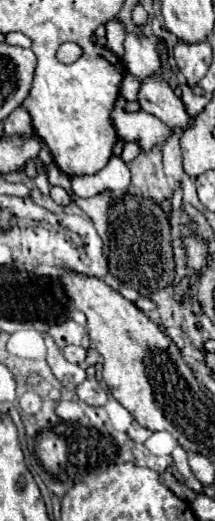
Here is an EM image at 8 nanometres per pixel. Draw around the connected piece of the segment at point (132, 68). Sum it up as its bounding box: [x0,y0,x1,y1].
[122,33,160,79]

